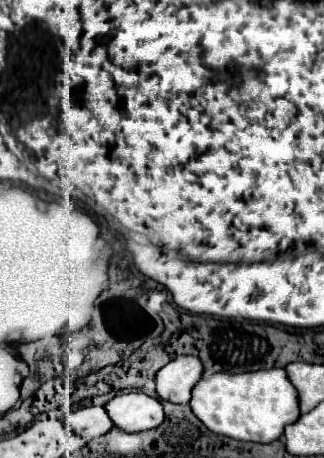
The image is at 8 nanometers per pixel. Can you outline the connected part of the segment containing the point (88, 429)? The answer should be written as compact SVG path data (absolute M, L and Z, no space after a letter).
M83 407L69 413L65 417L65 425L73 435L79 435L83 439L93 439L105 435L113 427L113 421L109 419L103 407Z

